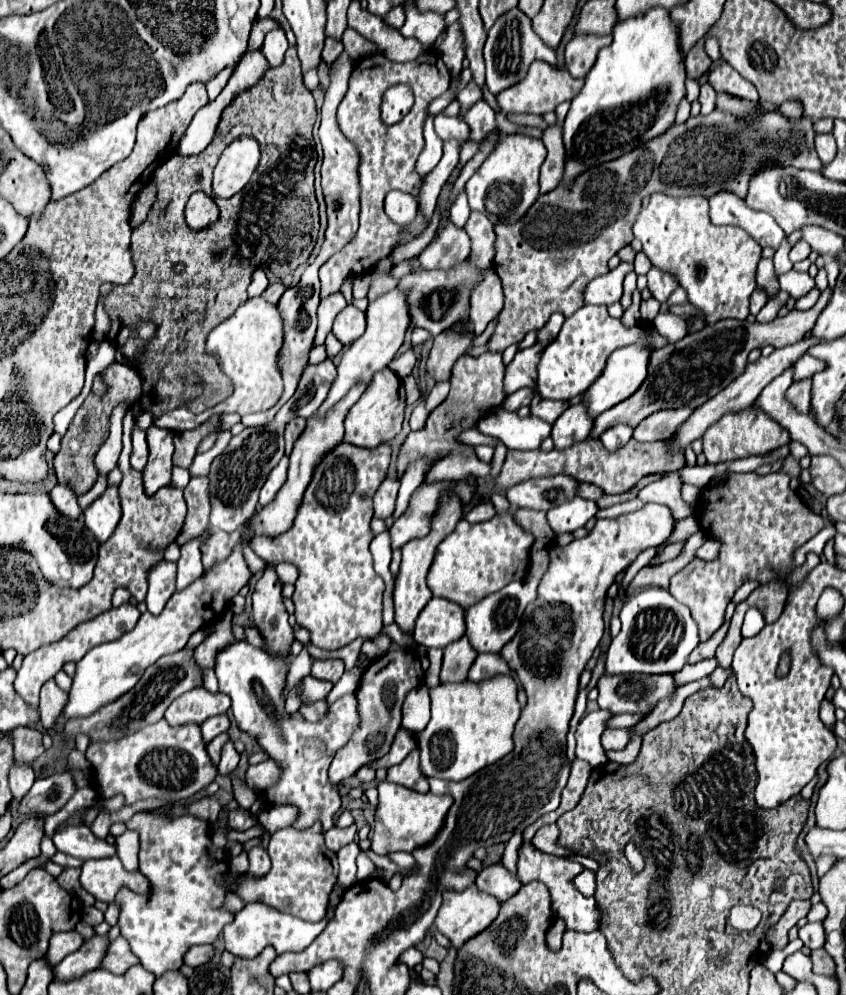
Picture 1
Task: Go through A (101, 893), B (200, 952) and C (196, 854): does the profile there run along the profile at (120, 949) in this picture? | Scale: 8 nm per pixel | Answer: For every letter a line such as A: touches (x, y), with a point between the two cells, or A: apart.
A: apart
B: apart
C: touches (130, 947)

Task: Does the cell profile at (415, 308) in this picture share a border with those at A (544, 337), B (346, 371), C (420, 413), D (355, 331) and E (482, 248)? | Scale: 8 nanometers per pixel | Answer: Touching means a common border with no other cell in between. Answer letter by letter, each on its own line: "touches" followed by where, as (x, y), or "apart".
A: apart
B: touches (405, 303)
C: apart
D: apart
E: touches (473, 266)

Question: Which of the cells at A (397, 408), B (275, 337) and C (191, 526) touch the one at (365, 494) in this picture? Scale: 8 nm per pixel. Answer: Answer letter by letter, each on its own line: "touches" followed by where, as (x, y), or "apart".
A: touches (363, 447)
B: apart
C: apart

